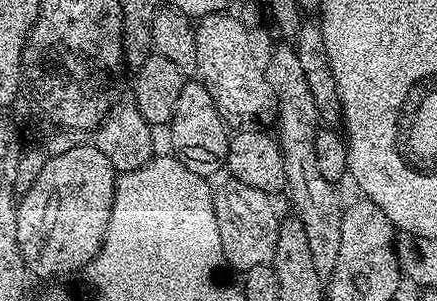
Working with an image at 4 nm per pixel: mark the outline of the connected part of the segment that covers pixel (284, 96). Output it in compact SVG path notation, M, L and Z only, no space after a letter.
M276 46L269 57L267 66L267 80L269 89L275 98L275 115L277 123L279 119L279 131L277 138L279 148L285 161L285 195L291 198L291 207L294 218L301 221L301 226L305 229L305 238L309 244L309 250L313 257L313 266L321 277L329 277L337 265L337 257L341 254L341 217L343 216L344 204L339 203L339 195L336 184L325 181L325 176L319 172L317 166L317 153L315 152L314 140L321 129L321 120L317 113L317 105L313 101L313 93L309 93L309 84L305 81L305 72L301 69L301 60L297 58L294 46Z

